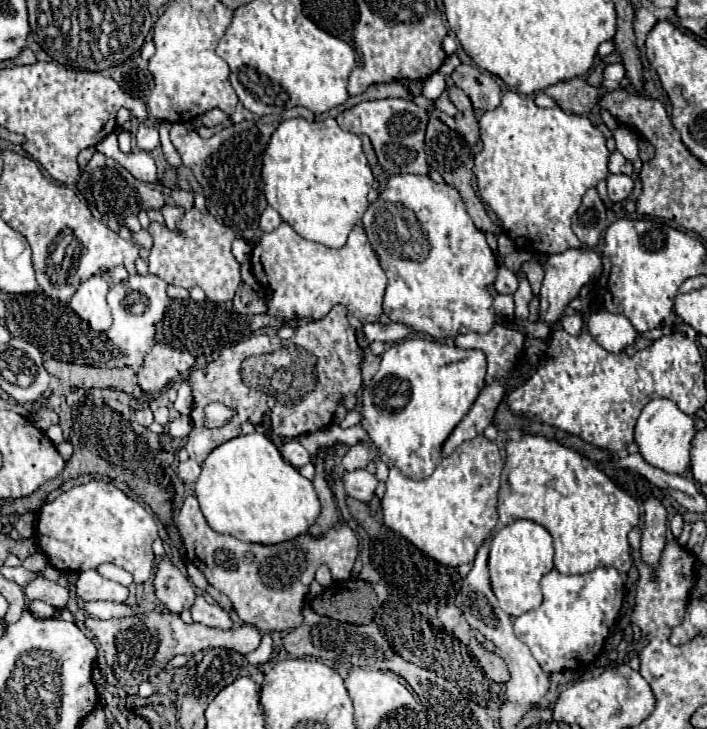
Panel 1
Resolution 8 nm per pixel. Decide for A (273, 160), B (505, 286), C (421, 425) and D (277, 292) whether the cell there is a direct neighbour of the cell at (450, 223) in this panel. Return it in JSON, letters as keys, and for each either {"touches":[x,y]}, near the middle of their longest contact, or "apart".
{"A":{"touches":[364,212]},"B":{"touches":[497,275]},"C":{"touches":[431,338]},"D":{"touches":[379,262]}}

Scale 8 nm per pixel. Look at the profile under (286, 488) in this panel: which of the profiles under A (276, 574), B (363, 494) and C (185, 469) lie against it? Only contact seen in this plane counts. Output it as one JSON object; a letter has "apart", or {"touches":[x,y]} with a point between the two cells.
{"A":{"touches":[233,535]},"B":"apart","C":{"touches":[199,475]}}

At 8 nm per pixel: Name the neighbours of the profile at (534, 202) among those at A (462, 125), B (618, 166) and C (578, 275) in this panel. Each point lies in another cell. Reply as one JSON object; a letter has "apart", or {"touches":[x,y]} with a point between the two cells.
{"A":{"touches":[479,128]},"B":{"touches":[607,164]},"C":{"touches":[567,249]}}

